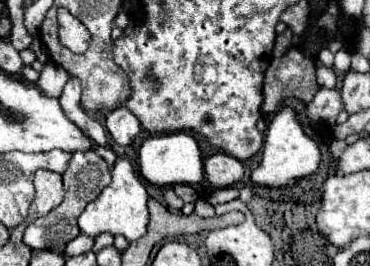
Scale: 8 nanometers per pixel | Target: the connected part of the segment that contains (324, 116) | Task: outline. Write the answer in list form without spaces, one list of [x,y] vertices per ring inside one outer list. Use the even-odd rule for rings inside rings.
[[[319,89],[315,99],[307,103],[307,117],[313,121],[325,121],[329,125],[335,125],[335,119],[341,109],[343,101],[337,89]]]

